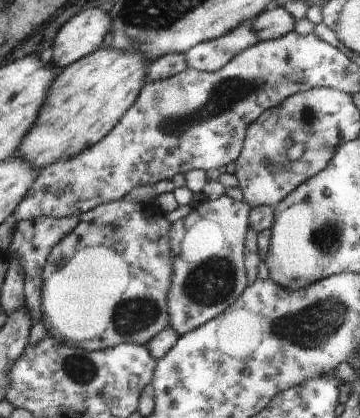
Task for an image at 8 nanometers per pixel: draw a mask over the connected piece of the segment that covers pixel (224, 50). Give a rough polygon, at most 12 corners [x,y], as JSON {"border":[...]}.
{"border":[[252,21],[184,53],[188,67],[219,71],[258,42]]}

